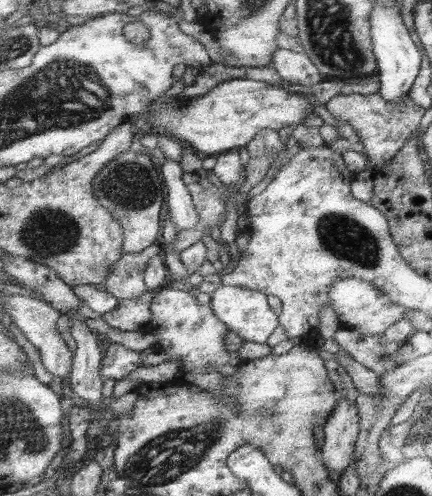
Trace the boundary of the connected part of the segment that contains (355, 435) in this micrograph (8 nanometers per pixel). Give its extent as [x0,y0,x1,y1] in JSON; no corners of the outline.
[320,398,361,477]

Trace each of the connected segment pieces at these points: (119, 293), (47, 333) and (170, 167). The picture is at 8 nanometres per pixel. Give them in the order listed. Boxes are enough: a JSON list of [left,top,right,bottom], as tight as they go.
[[104,243,162,299],[3,293,76,398],[159,158,201,231]]

